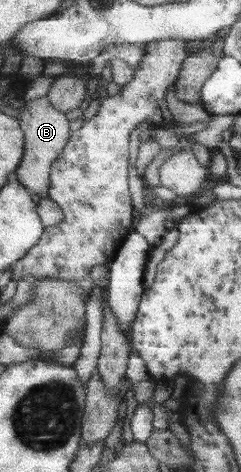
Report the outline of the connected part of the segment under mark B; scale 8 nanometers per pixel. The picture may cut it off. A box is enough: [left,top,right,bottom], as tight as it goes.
[17,95,71,198]

